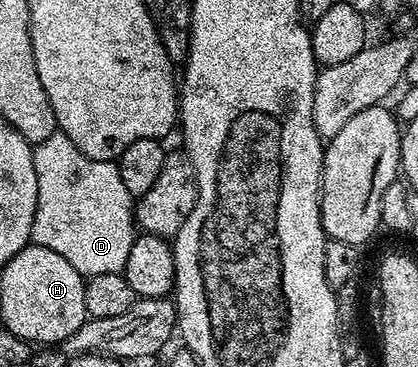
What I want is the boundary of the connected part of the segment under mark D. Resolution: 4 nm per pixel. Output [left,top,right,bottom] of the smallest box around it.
[32,133,136,277]

